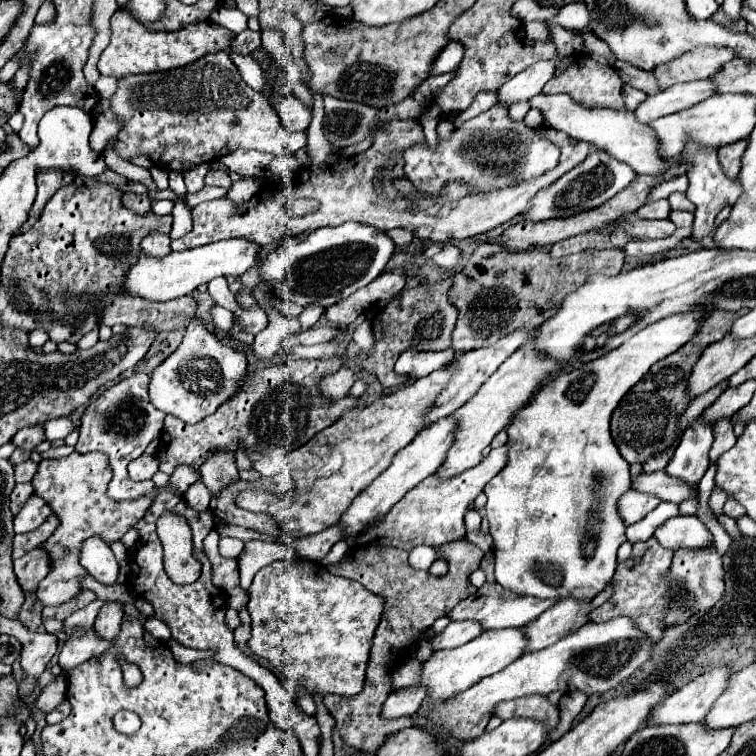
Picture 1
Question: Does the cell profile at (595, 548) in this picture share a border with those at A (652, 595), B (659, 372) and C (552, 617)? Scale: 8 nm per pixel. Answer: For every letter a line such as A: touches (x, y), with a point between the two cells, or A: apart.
A: touches (615, 571)
B: touches (635, 384)
C: touches (576, 598)

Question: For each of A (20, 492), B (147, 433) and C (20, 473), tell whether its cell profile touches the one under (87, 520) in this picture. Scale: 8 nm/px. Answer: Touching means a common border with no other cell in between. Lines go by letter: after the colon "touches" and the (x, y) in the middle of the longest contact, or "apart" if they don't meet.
A: touches (32, 488)
B: touches (111, 477)
C: touches (34, 474)

